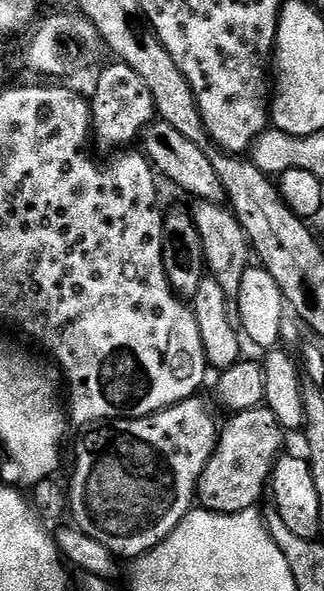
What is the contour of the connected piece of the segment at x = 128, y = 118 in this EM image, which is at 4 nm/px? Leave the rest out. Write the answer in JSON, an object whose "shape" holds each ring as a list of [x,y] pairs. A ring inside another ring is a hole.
{"shape":[[[112,61],[112,64],[101,73],[96,79],[96,92],[90,95],[90,106],[92,109],[92,133],[94,143],[100,147],[120,147],[116,149],[124,149],[141,138],[144,128],[157,118],[156,106],[154,105],[154,97],[150,93],[150,85],[146,85],[146,81],[142,81],[142,77],[138,77],[138,73],[134,73],[134,69],[130,65],[119,61]]]}

